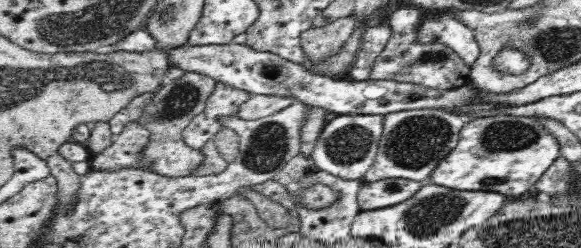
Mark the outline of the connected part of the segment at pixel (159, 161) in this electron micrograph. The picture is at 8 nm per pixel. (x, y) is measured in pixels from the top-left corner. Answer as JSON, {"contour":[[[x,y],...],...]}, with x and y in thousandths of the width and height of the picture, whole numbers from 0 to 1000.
{"contour":[[[320,290],[312,315],[284,331],[267,363],[260,411],[246,427],[246,460],[232,496],[256,528],[256,581],[250,597],[246,673],[281,710],[325,710],[349,661],[353,629],[346,605],[322,593],[313,524],[349,452],[355,403],[370,355],[372,323],[351,298]]]}

